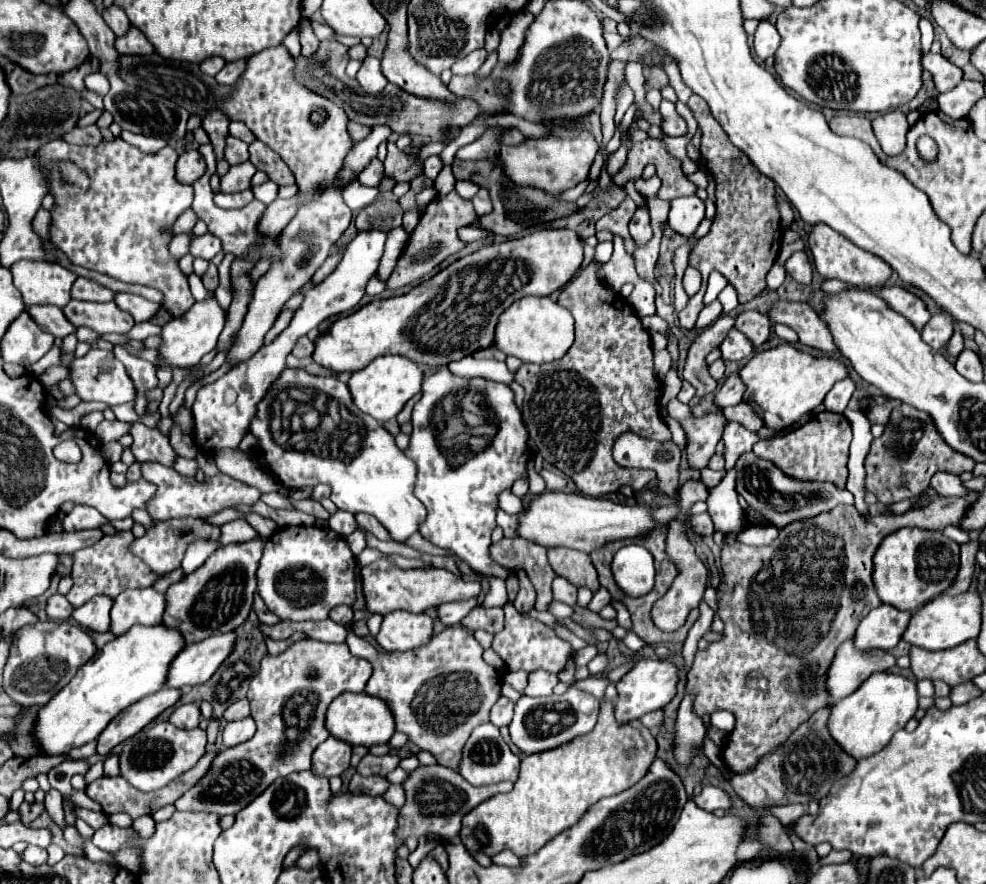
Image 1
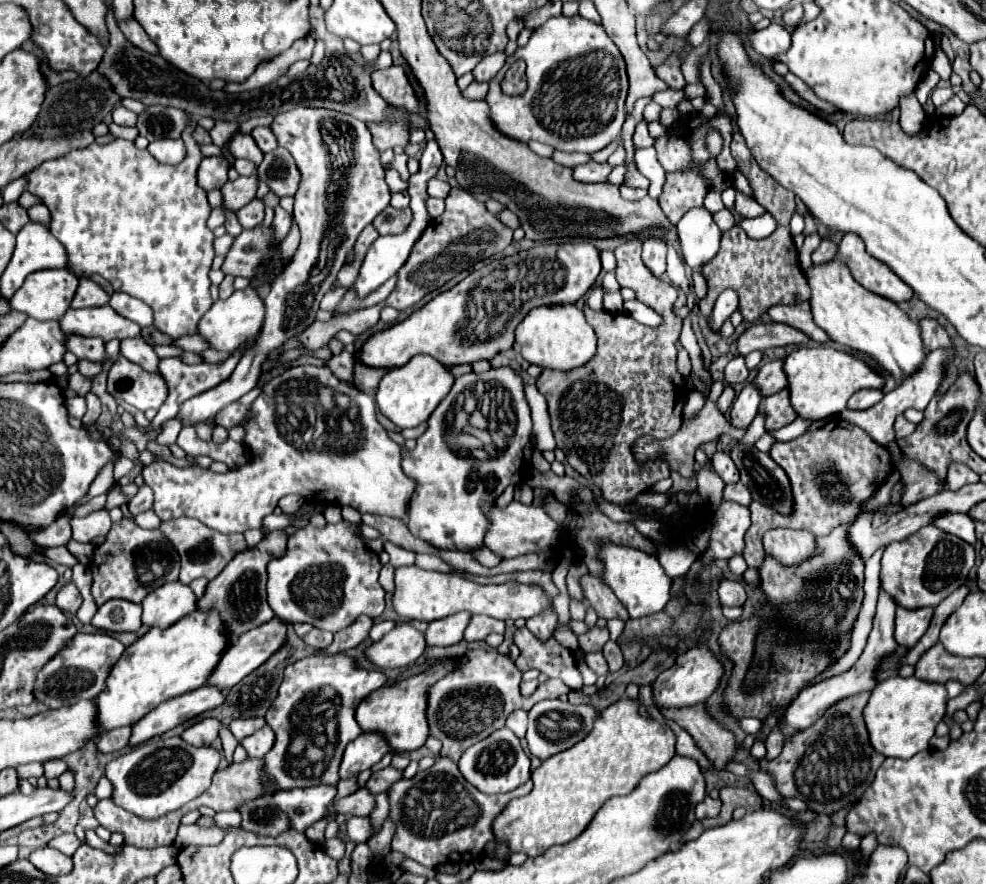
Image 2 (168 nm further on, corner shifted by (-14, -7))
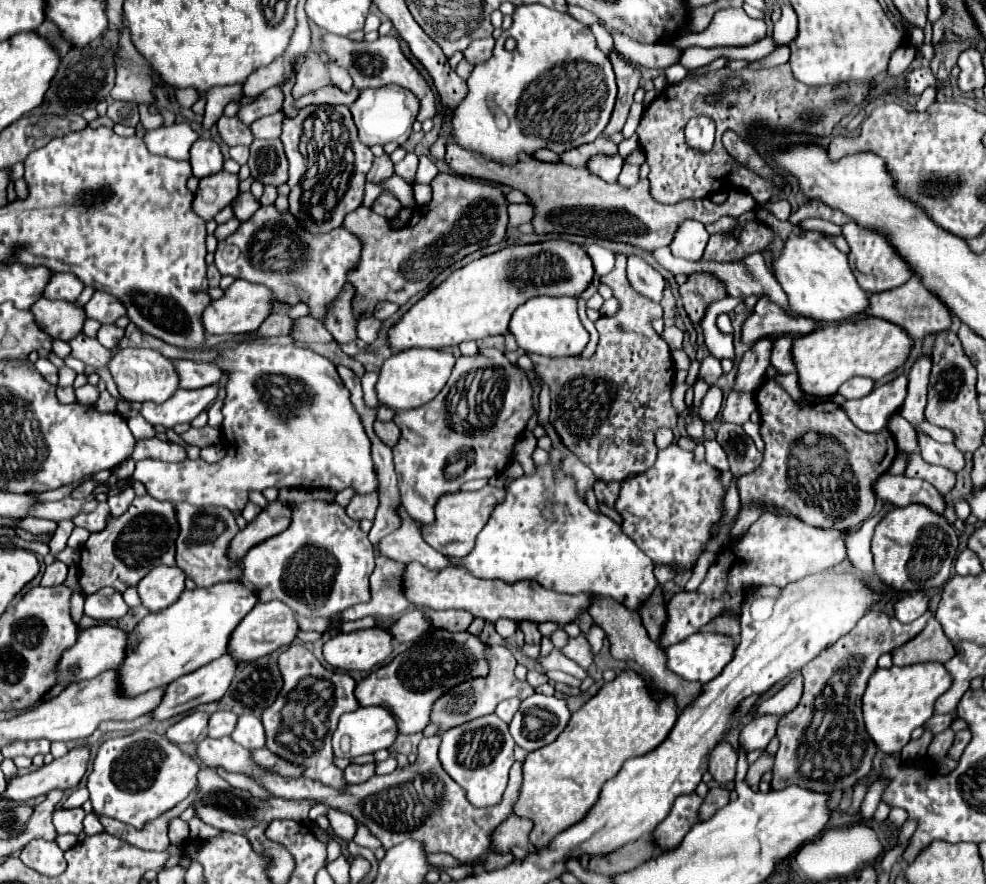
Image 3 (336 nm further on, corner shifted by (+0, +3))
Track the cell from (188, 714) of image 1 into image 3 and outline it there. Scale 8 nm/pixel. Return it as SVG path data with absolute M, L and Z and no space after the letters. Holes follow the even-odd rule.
M193 712L191 716L185 716L181 722L171 726L165 736L173 744L195 742L201 736L201 732L207 728L207 722L209 722L209 714L207 712Z

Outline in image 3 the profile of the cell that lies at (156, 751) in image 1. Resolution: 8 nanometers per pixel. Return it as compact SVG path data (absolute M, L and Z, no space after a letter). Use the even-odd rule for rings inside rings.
M137 730L129 736L107 740L99 748L93 772L87 778L93 812L141 828L183 802L197 786L197 772L199 764L165 736Z

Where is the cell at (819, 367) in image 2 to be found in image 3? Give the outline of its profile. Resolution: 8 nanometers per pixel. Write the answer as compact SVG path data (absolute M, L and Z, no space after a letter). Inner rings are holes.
M857 318L841 324L827 324L819 330L801 336L793 346L793 362L797 366L801 388L807 394L821 398L837 394L839 386L855 376L881 380L883 376L901 368L913 348L913 338L897 324L883 318Z

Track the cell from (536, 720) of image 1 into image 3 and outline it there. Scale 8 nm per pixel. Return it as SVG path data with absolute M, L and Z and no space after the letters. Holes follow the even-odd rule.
M533 694L521 702L521 708L509 728L517 746L533 752L551 744L563 732L569 718L571 712L565 700L557 696Z

